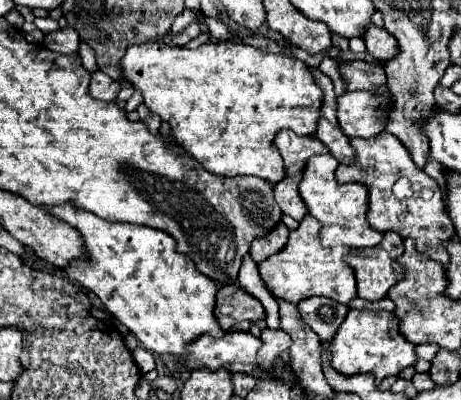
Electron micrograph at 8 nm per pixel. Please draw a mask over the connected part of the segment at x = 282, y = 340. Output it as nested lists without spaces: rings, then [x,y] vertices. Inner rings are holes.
[[[265,327],[263,333],[261,333],[261,341],[263,341],[263,347],[259,349],[257,359],[265,367],[269,367],[279,353],[283,353],[283,351],[287,351],[291,347],[289,335],[285,331],[281,331],[281,329],[269,329],[269,327]]]

